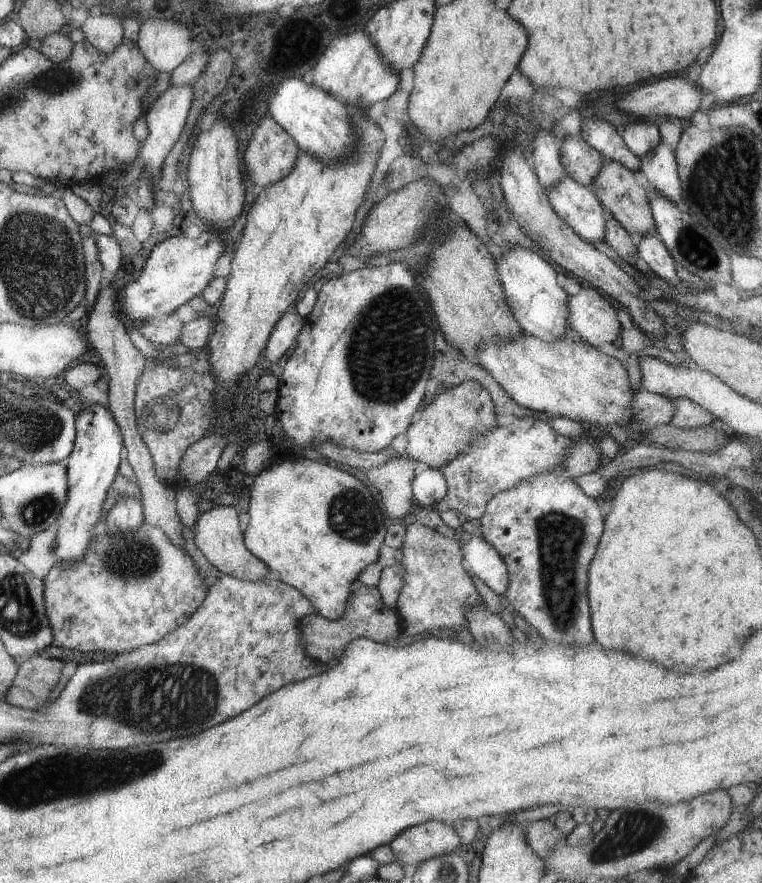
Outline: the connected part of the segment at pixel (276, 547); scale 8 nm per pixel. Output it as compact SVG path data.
M287 458L271 463L251 483L247 515L249 523L242 540L244 546L261 563L279 574L279 581L295 588L313 606L314 613L326 620L337 619L343 612L349 595L349 584L365 566L375 562L378 548L384 540L382 511L367 491L363 480L355 480L325 462L303 458Z

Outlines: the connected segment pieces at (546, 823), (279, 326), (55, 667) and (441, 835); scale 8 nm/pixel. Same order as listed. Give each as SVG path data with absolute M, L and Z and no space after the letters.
M553 818L531 821L525 827L525 844L539 857L549 856L557 840L563 840L561 830L555 828Z
M293 312L281 316L269 334L269 339L261 354L268 365L277 362L291 348L303 322L303 318Z
M40 653L23 660L17 667L4 701L7 704L31 711L41 709L49 700L49 692L59 682L61 661Z
M423 822L417 826L411 826L407 830L403 830L389 842L389 848L393 852L393 858L397 862L401 862L403 866L417 866L425 860L429 860L434 856L441 854L458 853L461 848L461 840L457 836L457 832L453 830L453 826L443 826L441 822Z

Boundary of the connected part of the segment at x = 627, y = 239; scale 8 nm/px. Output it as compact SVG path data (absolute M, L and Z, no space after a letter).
M609 212L605 213L604 236L602 242L611 247L621 260L633 266L636 256L636 238L627 233Z

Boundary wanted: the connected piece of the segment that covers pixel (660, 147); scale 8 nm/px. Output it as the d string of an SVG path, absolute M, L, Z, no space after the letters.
M663 140L645 152L640 160L640 171L643 172L648 183L648 190L665 196L667 200L678 203L681 196L681 185L677 176L674 152L667 148Z

